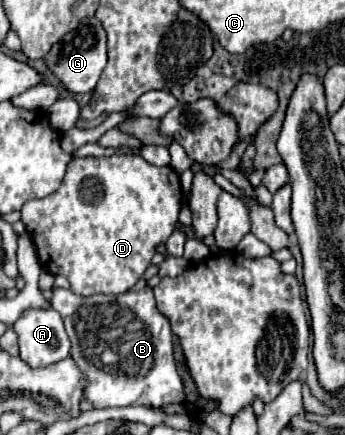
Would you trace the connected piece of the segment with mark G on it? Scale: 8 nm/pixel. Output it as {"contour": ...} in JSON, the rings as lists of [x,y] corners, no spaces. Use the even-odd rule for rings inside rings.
{"contour":[[[94,16],[80,20],[76,30],[66,34],[62,38],[62,42],[52,46],[52,50],[46,54],[46,62],[48,62],[50,70],[60,78],[60,82],[70,92],[82,94],[82,92],[94,90],[94,86],[98,84],[100,74],[108,62],[108,38],[106,38],[104,26],[100,26],[100,20]]]}

